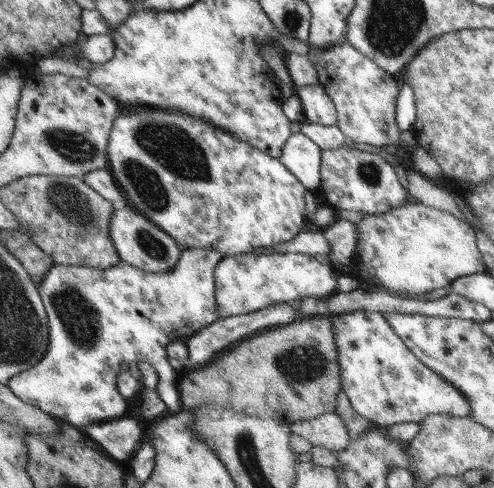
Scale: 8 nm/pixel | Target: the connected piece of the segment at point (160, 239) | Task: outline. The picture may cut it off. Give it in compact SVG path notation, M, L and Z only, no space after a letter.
M130 204L115 206L114 211L111 212L108 228L112 248L122 261L133 267L143 268L146 272L164 272L170 270L179 259L181 251L176 241Z

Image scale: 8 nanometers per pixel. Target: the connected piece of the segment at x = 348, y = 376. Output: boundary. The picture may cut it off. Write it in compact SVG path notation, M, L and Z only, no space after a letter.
M356 309L331 318L338 346L341 388L353 409L374 426L419 423L432 413L459 417L471 414L466 395L416 358L398 336L394 336L382 313Z

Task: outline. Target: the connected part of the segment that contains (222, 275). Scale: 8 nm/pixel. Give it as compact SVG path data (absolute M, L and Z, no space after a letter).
M246 253L224 256L214 268L216 315L218 319L225 319L235 315L253 313L265 309L267 306L290 300L302 300L306 296L328 298L336 291L339 274L333 265L324 265L322 262L318 262L315 257L302 253L272 253L271 255Z

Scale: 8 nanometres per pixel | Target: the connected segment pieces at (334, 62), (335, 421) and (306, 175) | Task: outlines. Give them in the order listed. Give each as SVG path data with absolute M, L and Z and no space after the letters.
M348 42L326 50L310 45L307 55L318 73L319 84L334 104L336 126L347 140L356 144L397 147L401 132L395 122L395 106L400 79L388 75L388 72L360 54Z
M324 413L313 419L306 419L296 424L291 424L291 432L295 432L311 442L333 452L335 455L347 449L350 443L349 434L344 422L335 414Z
M300 133L292 136L276 157L309 191L319 192L320 150L310 138Z

